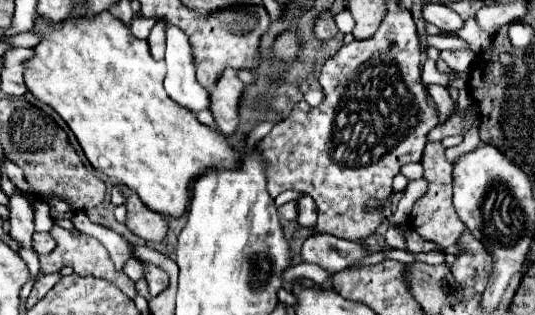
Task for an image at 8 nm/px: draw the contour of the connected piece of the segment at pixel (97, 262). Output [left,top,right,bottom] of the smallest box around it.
[39,223,137,299]

